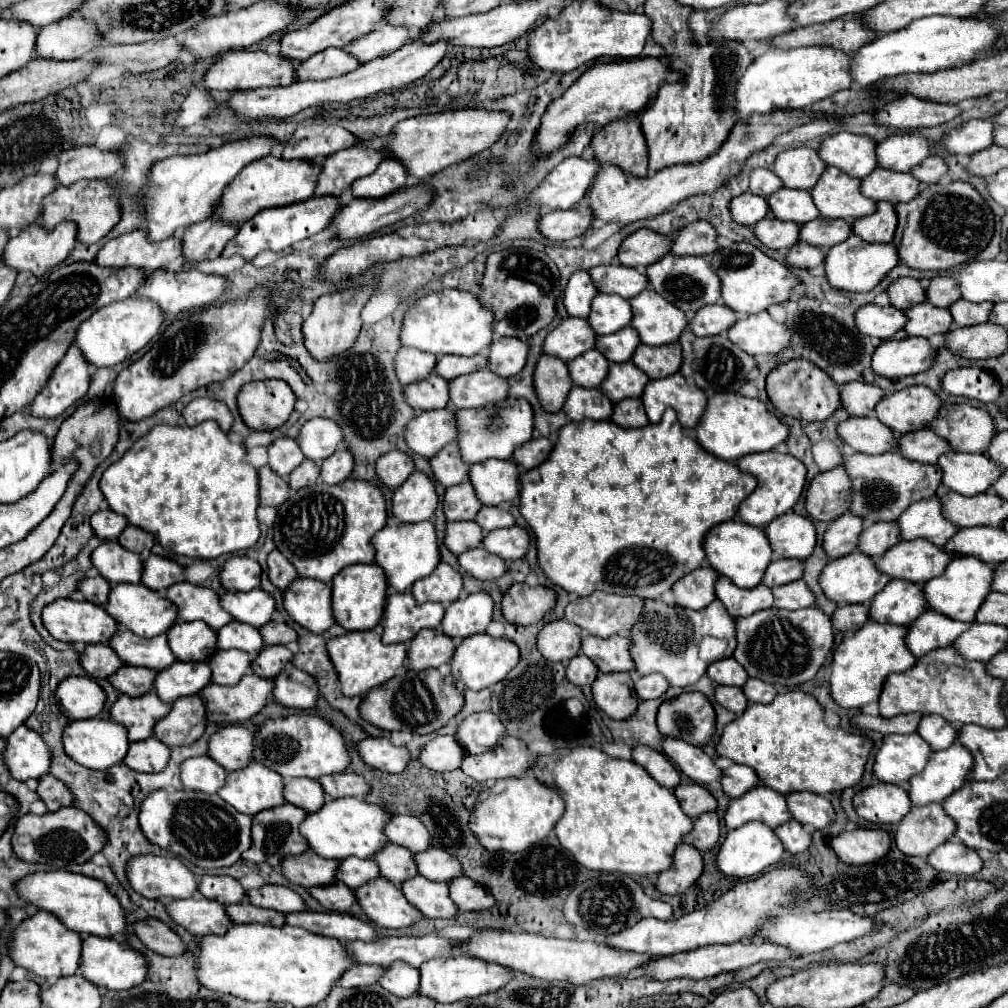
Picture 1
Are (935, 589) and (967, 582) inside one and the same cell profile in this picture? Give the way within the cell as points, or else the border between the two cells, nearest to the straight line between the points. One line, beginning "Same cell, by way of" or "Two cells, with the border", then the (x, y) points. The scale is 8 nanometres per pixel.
Same cell, by way of (951, 590)

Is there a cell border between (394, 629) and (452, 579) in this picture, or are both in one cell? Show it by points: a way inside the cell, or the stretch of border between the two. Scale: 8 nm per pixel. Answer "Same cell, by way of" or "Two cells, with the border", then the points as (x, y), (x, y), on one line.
Two cells, with the border (409, 591), (414, 595), (418, 604), (434, 601), (446, 606)

